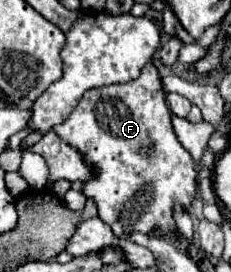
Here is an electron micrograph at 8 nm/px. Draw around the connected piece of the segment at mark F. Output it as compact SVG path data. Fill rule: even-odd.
M147 62L147 64L145 64L145 72L143 72L137 80L131 80L131 82L127 82L127 84L111 84L111 86L91 88L91 90L81 98L81 102L75 106L75 110L73 110L61 124L53 126L53 130L55 130L65 142L73 144L79 152L83 152L83 156L87 158L87 162L93 164L93 166L97 168L97 178L95 178L93 182L85 182L85 190L83 190L83 194L85 194L87 198L93 198L93 200L97 202L99 218L101 218L103 222L111 224L113 232L115 232L119 238L123 238L129 230L137 230L137 232L149 234L153 226L167 228L167 230L175 230L175 220L173 220L173 216L171 216L171 204L177 202L177 204L183 204L183 208L189 208L191 202L195 200L197 174L195 174L195 168L193 168L193 158L191 158L191 154L179 144L179 140L177 140L177 136L175 136L175 132L173 132L173 126L171 126L171 110L169 110L167 104L165 104L165 96L163 96L163 92L161 92L161 78L159 78L159 72L157 72L157 68L155 68L153 62ZM149 146L153 148L151 154L147 154Z

